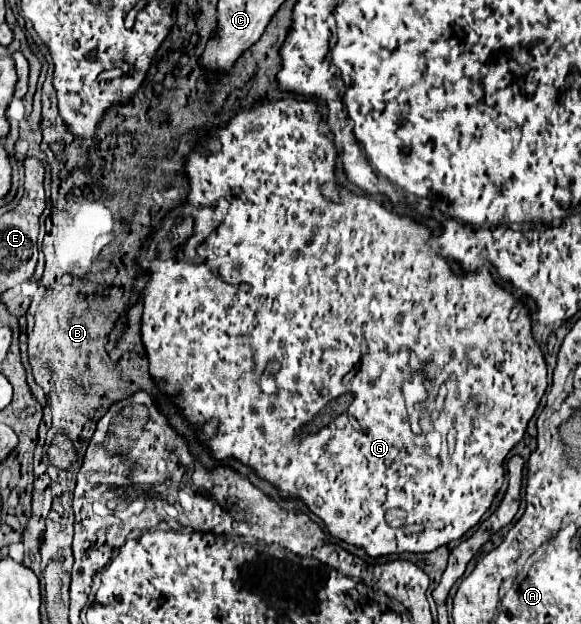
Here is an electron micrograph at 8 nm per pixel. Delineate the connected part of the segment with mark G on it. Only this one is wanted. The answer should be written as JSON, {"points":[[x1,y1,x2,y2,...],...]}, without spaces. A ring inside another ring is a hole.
{"points":[[294,98,266,100,254,106,240,108,228,120,226,126,214,130,212,138,202,140,194,148,194,152,190,152,184,158,184,176,190,182,190,202,214,206,220,198,226,198,230,202,226,222,218,228,218,232,212,238,208,238,208,254,204,256,206,264,186,262,182,258,182,252,178,250,178,246,186,244,194,234,192,218,182,218,178,224,174,224,172,246,176,250,176,256,168,260,140,258,138,264,144,274,136,276,128,304,130,306,138,304,140,296,144,300,140,332,142,332,142,344,146,350,146,356,148,356,148,372,152,380,156,382,156,386,174,402,176,412,190,424,204,424,212,418,218,420,216,436,210,440,204,440,202,444,204,448,210,450,210,454,216,460,234,458,242,462,244,466,252,468,252,472,258,478,266,480,278,490,280,498,302,500,306,508,326,524,328,532,334,538,350,546,362,548,370,558,402,554,402,552,424,554,452,540,460,540,472,526,480,522,480,518,492,506,492,500,504,482,504,468,502,468,504,458,524,438,526,426,530,418,534,416,540,404,540,398,546,392,548,368,546,368,542,348,536,344,536,340,532,340,530,328,524,332,524,328,508,320,508,314,512,306,516,304,516,298,512,296,512,292,506,292,506,288,500,288,492,280,488,268,482,268,476,274,454,274,452,268,446,264,446,260,432,246,432,230,422,224,416,224,414,220,402,214,392,212,382,202,368,200,366,206,334,204,341,202,341,187,336,182,332,182,336,180,334,170,336,170,338,152,334,148,334,142,328,140,318,130,320,120,322,120,322,114,316,102,304,102,304,100,294,100],[412,354,416,354,416,358,420,360,428,360,424,368,424,372,432,376,432,380,424,382,428,392,432,392,432,396,444,394,444,406,440,412,436,412,432,420,432,428,442,438,440,450,436,452,436,456,430,454,426,434,412,432,404,394,400,392,400,382,408,382,412,378,412,366,410,366],[272,358,282,362,282,370,278,372,278,392,268,396,268,394,262,394,260,388,254,386,252,362,256,366,256,374,262,374,266,370,268,360],[392,508,402,508,406,512,406,520,398,528,388,526,384,518,386,512]]}

